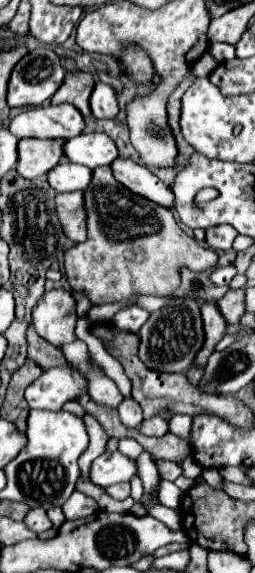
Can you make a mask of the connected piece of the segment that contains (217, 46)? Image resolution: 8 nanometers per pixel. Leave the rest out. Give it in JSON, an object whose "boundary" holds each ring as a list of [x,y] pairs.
{"boundary":[[[210,43],[210,51],[208,51],[216,61],[228,61],[234,59],[234,47],[228,43]]]}

